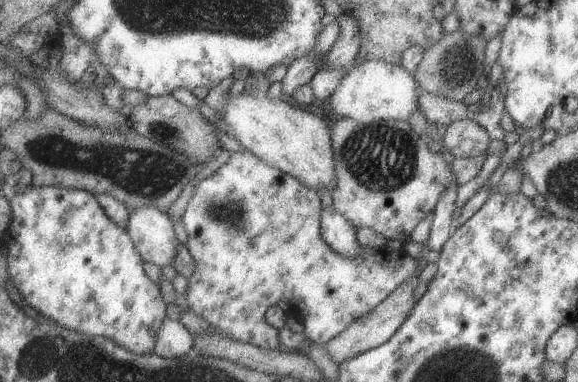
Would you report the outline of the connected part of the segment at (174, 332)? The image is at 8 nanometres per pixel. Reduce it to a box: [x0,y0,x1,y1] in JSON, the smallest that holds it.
[153,318,193,358]

